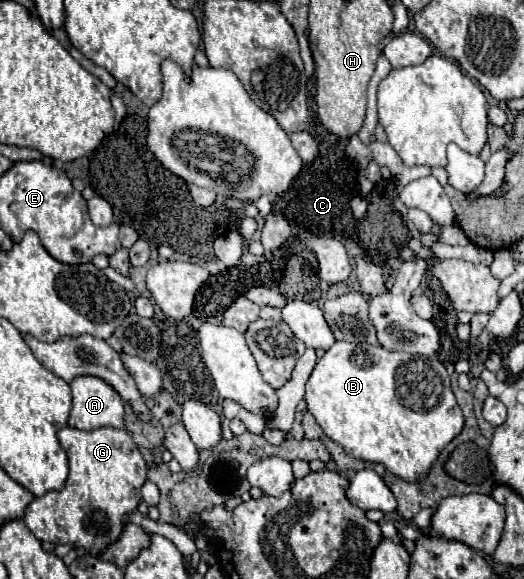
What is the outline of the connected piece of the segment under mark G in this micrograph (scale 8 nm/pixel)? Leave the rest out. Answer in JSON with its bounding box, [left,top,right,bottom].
[24,426,148,556]

